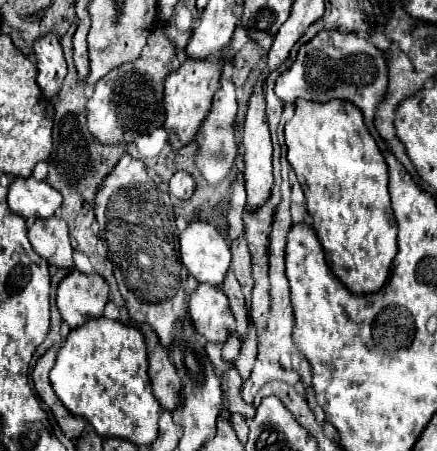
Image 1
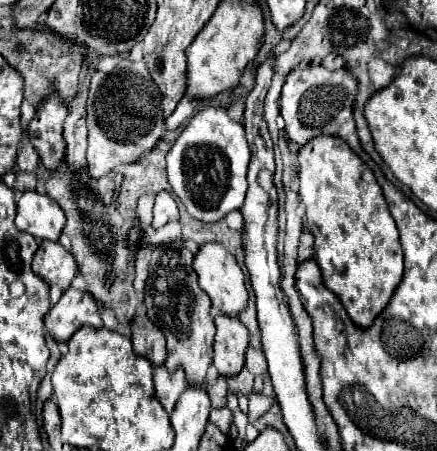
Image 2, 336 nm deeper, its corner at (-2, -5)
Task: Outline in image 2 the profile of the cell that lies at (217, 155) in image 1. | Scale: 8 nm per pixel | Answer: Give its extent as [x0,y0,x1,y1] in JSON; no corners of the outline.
[167,106,251,222]

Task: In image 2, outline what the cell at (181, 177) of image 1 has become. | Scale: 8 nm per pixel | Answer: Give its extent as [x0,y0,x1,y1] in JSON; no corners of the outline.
[153,192,179,228]

